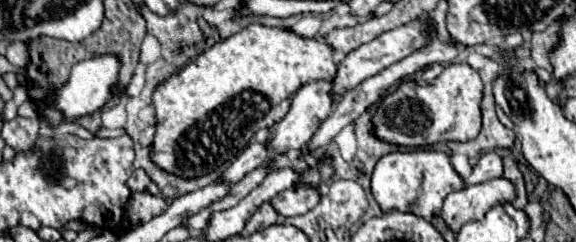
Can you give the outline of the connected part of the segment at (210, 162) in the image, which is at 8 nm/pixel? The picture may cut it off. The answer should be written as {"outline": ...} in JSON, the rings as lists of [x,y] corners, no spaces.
{"outline":[[[248,25],[226,41],[214,43],[208,51],[200,53],[194,61],[172,73],[154,89],[152,105],[156,111],[156,133],[152,145],[152,161],[160,169],[176,173],[178,177],[192,179],[210,175],[226,161],[238,157],[238,153],[248,145],[258,129],[272,127],[276,121],[280,121],[290,109],[292,95],[306,81],[334,79],[336,65],[332,55],[332,47],[324,41],[304,39],[290,33],[288,29],[264,25]]]}

